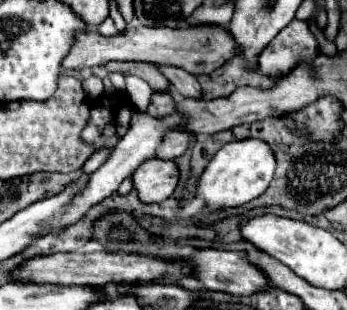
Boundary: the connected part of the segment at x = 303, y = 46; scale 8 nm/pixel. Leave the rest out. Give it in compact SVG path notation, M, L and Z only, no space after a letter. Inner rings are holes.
M293 20L263 48L263 54L259 56L259 68L269 76L287 74L297 62L313 60L315 56L317 40L309 32L307 22Z

